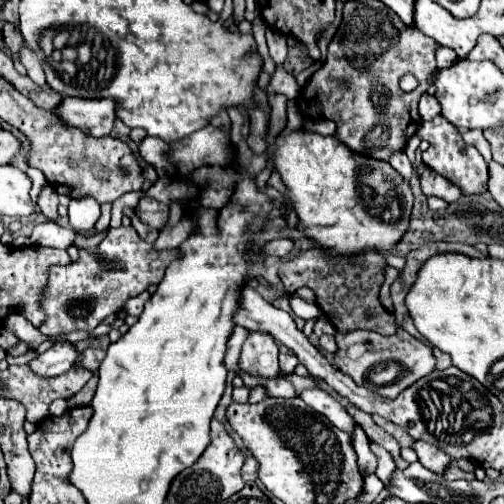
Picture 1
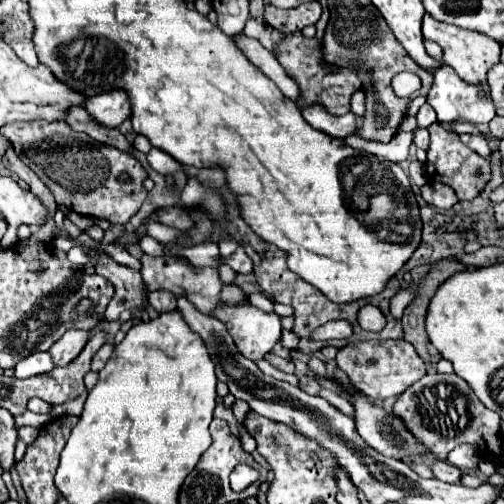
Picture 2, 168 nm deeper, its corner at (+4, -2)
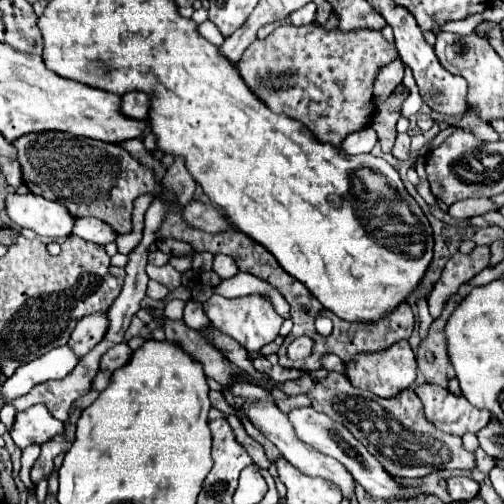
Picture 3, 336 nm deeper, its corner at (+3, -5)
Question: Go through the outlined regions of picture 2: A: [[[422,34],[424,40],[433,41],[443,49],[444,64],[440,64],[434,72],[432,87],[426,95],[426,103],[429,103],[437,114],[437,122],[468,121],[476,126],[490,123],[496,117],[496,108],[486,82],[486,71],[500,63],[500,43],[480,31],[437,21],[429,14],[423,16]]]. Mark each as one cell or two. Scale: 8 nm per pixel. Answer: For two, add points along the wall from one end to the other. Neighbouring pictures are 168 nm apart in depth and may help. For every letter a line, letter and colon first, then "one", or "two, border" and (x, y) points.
A: two, border (444, 64), (446, 63), (450, 66), (464, 80), (480, 84), (488, 91)

